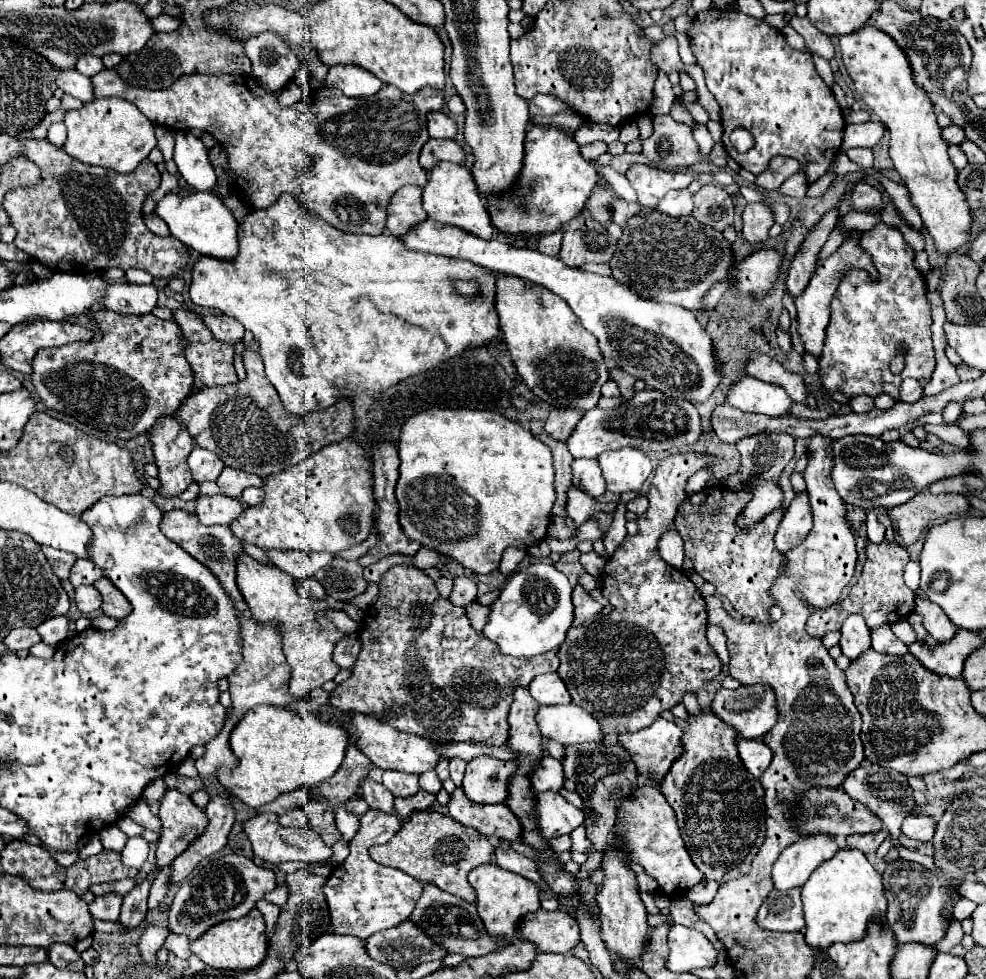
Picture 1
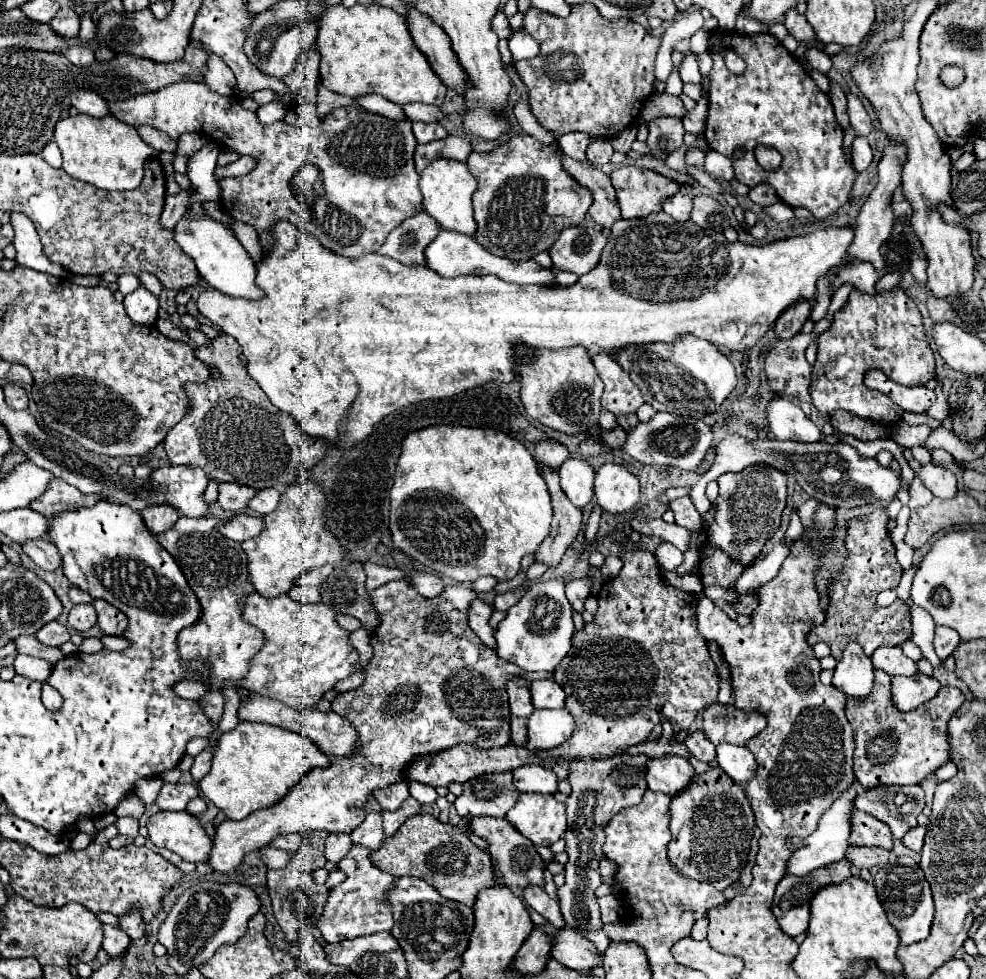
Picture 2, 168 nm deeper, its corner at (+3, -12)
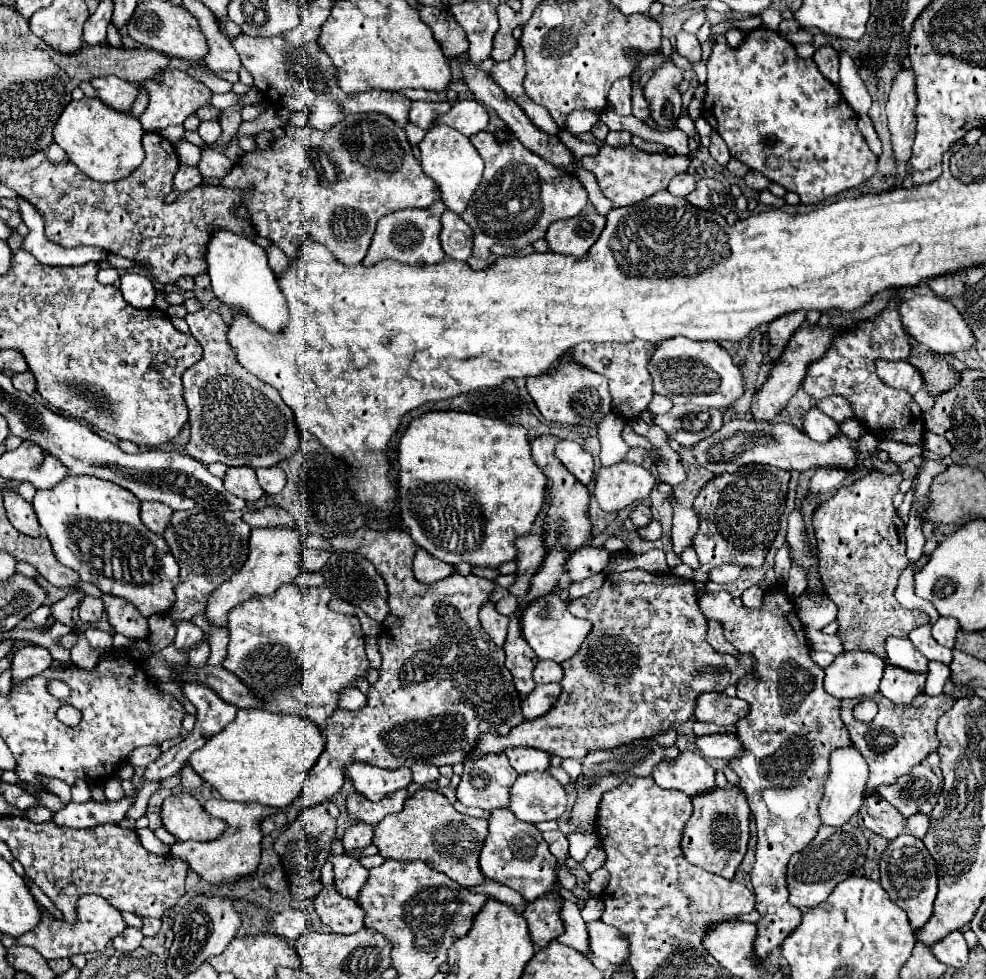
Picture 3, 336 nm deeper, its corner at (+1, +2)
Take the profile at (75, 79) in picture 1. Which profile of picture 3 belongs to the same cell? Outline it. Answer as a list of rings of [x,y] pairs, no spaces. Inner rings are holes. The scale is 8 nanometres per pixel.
[[[113,76],[91,78],[91,84],[97,90],[97,96],[103,100],[103,104],[119,112],[129,112],[135,96],[139,94],[137,84],[123,82],[121,78],[113,78]]]

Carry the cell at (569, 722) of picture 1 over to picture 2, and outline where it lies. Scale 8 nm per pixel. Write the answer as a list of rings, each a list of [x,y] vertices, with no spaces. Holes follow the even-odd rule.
[[[535,708],[527,720],[527,748],[549,750],[563,744],[575,730],[575,720],[565,708]]]

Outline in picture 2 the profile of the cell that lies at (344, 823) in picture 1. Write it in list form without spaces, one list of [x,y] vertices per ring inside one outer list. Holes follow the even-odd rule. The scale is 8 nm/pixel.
[[[393,580],[393,582],[387,582],[375,590],[369,592],[371,594],[371,602],[379,614],[379,620],[381,624],[377,626],[377,630],[371,634],[371,646],[373,646],[373,658],[371,662],[367,664],[365,668],[365,682],[351,690],[351,692],[343,692],[339,694],[335,700],[333,700],[333,712],[341,714],[343,718],[349,720],[349,724],[357,730],[357,744],[353,748],[353,752],[347,756],[347,758],[331,758],[331,764],[327,768],[315,768],[311,770],[281,802],[277,802],[275,806],[271,808],[265,808],[265,810],[257,810],[253,812],[251,816],[247,816],[245,820],[241,822],[233,822],[233,820],[225,820],[217,826],[215,830],[215,836],[213,836],[213,842],[215,842],[215,848],[209,856],[209,866],[219,872],[219,874],[231,874],[235,872],[241,862],[243,862],[243,856],[247,852],[253,852],[253,850],[259,850],[261,846],[269,844],[273,838],[281,836],[281,834],[289,834],[289,832],[303,832],[303,830],[327,830],[327,832],[347,832],[351,834],[363,820],[365,820],[365,812],[361,810],[367,796],[375,790],[375,788],[387,788],[389,784],[395,784],[395,782],[403,782],[403,770],[417,758],[421,756],[429,756],[429,754],[437,754],[437,752],[443,752],[447,748],[453,748],[457,744],[477,744],[477,746],[483,746],[483,748],[493,748],[493,746],[505,746],[511,738],[511,726],[509,726],[509,702],[507,702],[507,690],[505,690],[505,684],[507,680],[515,678],[515,676],[527,676],[529,682],[533,680],[539,680],[539,678],[551,678],[551,674],[545,674],[545,672],[529,672],[525,674],[521,668],[517,668],[515,664],[509,664],[505,660],[501,660],[491,648],[487,648],[479,638],[477,634],[469,628],[469,620],[467,620],[467,610],[469,610],[469,604],[477,598],[477,592],[467,588],[467,586],[449,586],[445,594],[439,594],[435,598],[423,598],[421,594],[417,594],[407,580]]]

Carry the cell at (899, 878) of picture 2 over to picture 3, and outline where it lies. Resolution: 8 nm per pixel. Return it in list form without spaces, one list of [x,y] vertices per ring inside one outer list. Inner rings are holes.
[[[909,834],[897,836],[881,854],[879,858],[879,870],[881,870],[881,886],[893,898],[899,908],[903,908],[909,916],[911,928],[921,928],[933,914],[933,902],[937,896],[937,868],[927,852],[925,844]]]

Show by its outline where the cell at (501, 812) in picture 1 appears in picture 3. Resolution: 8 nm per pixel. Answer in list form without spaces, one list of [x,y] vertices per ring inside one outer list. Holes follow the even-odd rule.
[[[497,808],[489,816],[489,834],[481,850],[479,866],[489,880],[511,886],[513,890],[521,892],[527,902],[533,902],[553,888],[557,860],[549,852],[549,846],[543,840],[541,832],[533,824],[519,822],[509,808]],[[521,856],[531,856],[531,858],[521,858]]]

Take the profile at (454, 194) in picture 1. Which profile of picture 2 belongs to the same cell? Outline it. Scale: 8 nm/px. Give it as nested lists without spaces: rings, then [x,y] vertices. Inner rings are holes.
[[[437,158],[433,160],[419,178],[419,190],[423,194],[423,208],[429,216],[433,216],[443,230],[455,230],[467,236],[473,236],[477,224],[473,220],[473,204],[471,196],[477,190],[477,180],[471,176],[469,166],[465,162],[449,160],[449,158]]]

